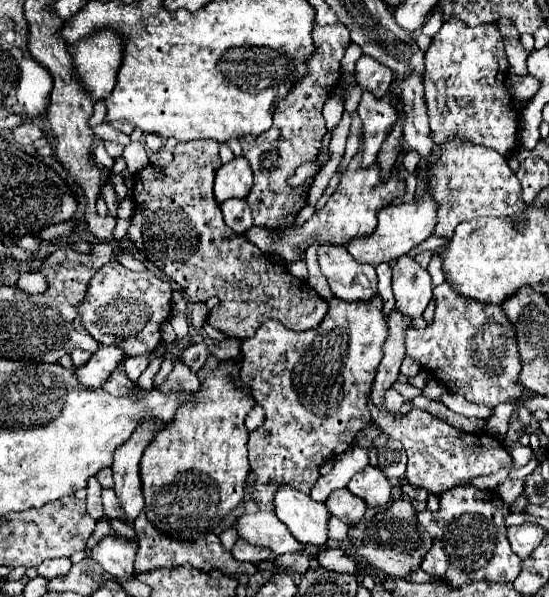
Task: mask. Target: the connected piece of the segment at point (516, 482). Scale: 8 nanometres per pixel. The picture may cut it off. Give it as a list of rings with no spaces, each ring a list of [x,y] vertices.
[[[506,479],[504,483],[498,485],[498,495],[502,497],[502,501],[506,505],[512,505],[520,495],[522,495],[522,489],[524,489],[524,481],[522,479]]]

